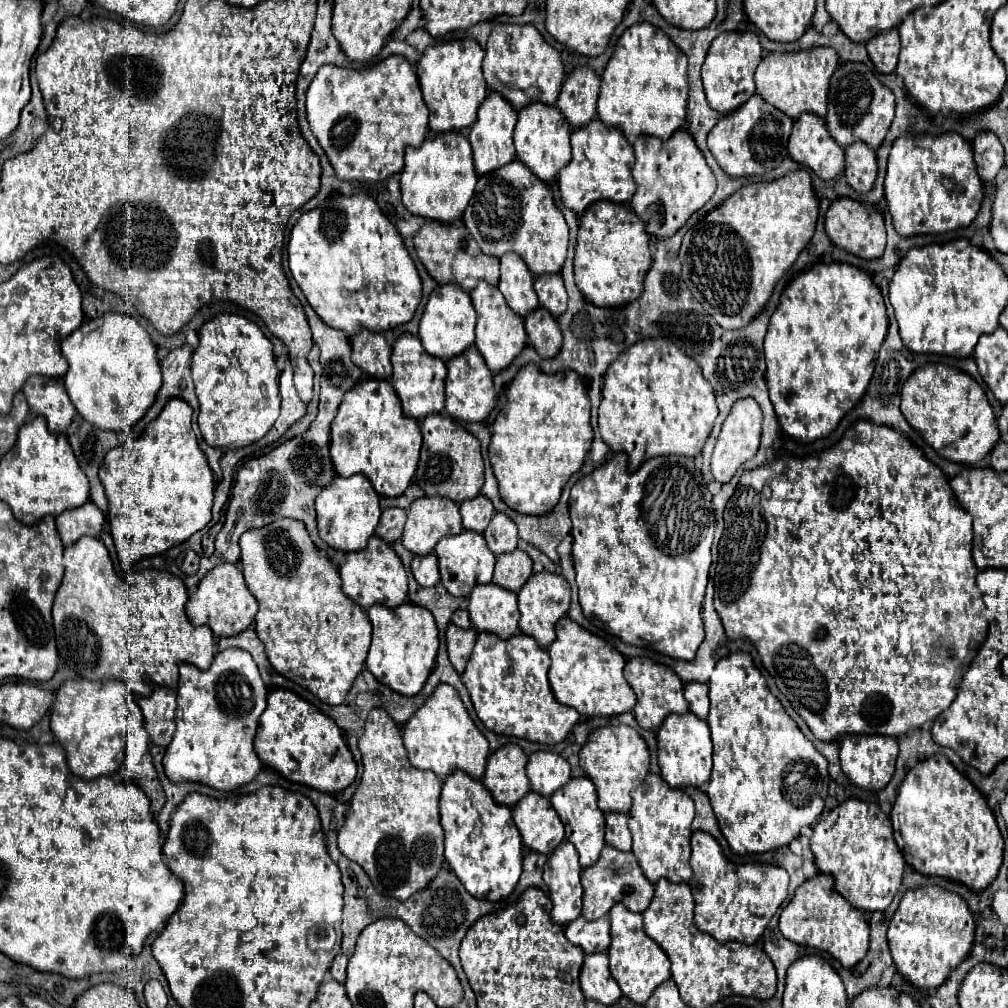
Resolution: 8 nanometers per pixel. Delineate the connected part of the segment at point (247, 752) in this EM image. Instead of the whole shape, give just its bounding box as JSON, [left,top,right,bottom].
[164,648,266,790]

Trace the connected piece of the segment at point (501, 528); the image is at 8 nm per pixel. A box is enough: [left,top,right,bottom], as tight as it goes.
[484,512,518,556]

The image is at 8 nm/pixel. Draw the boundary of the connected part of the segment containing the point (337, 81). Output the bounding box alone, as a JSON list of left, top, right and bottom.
[306,56,430,182]

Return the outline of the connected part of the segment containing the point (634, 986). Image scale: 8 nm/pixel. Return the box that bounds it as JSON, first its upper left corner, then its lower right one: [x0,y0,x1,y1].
[608,904,670,1004]

